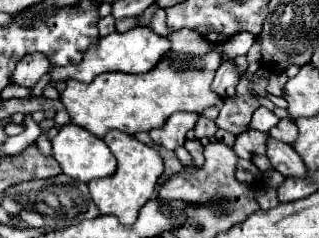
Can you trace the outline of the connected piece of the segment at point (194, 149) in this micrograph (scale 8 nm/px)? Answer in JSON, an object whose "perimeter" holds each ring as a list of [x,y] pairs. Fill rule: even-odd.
{"perimeter":[[[189,140],[185,142],[185,148],[193,158],[193,166],[203,166],[203,144],[199,140]]]}

